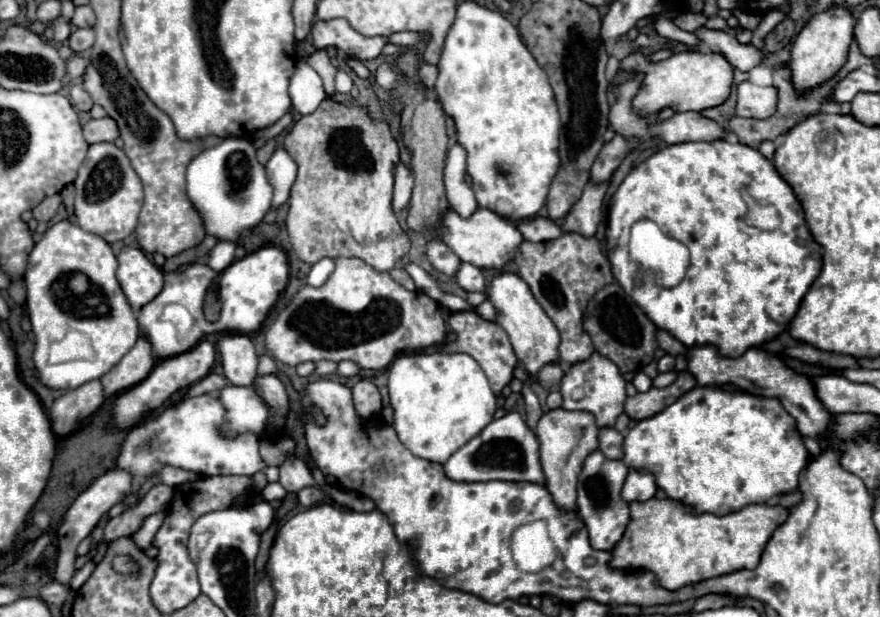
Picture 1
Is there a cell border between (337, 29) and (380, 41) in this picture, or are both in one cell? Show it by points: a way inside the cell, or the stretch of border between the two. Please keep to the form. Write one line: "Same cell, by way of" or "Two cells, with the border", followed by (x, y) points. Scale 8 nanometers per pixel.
Same cell, by way of (375, 44)

